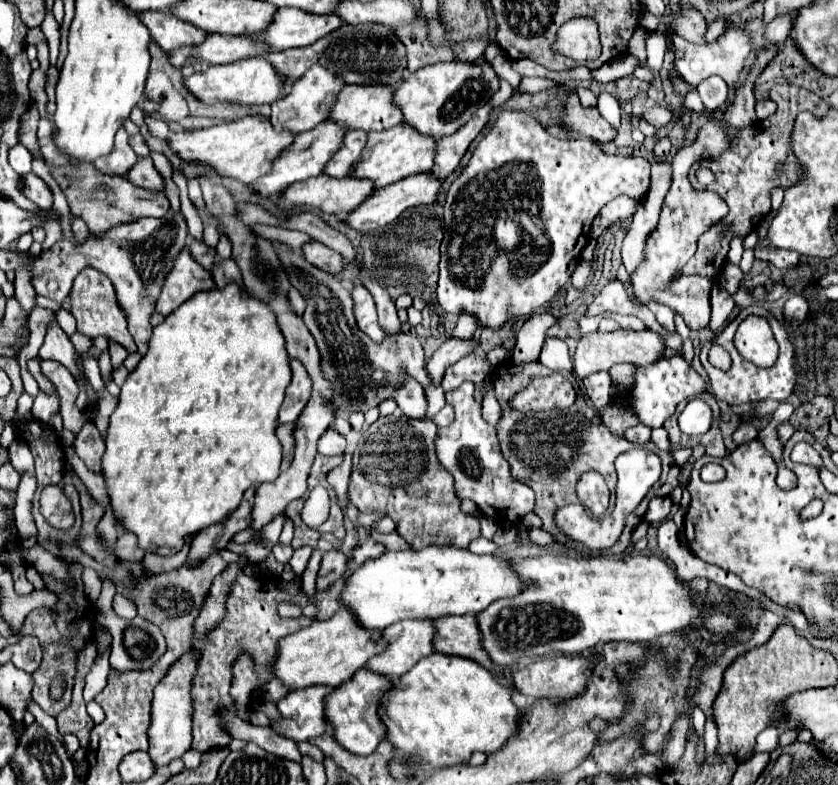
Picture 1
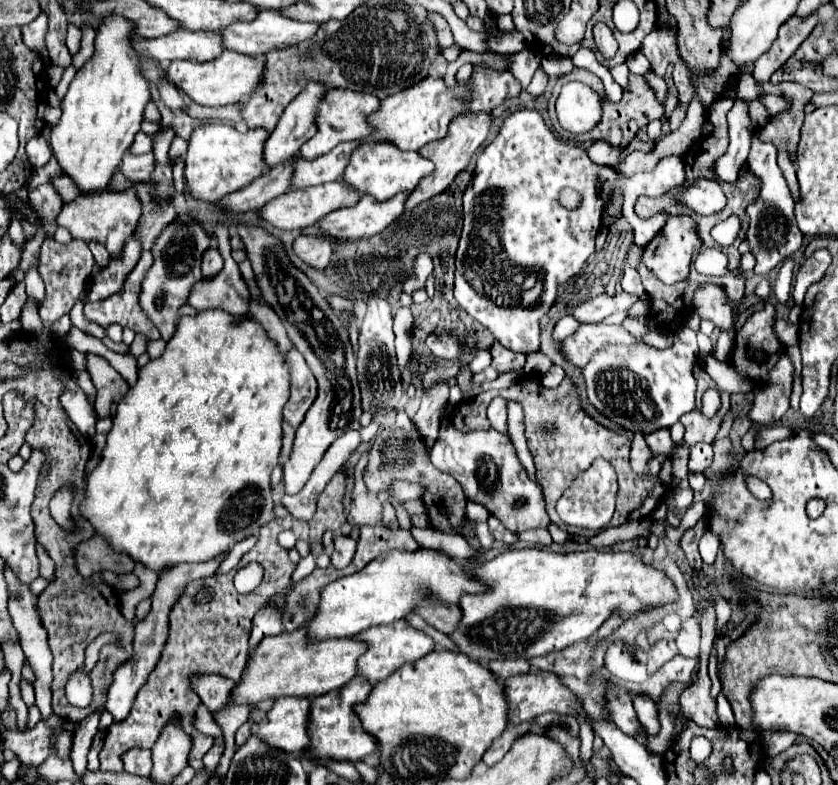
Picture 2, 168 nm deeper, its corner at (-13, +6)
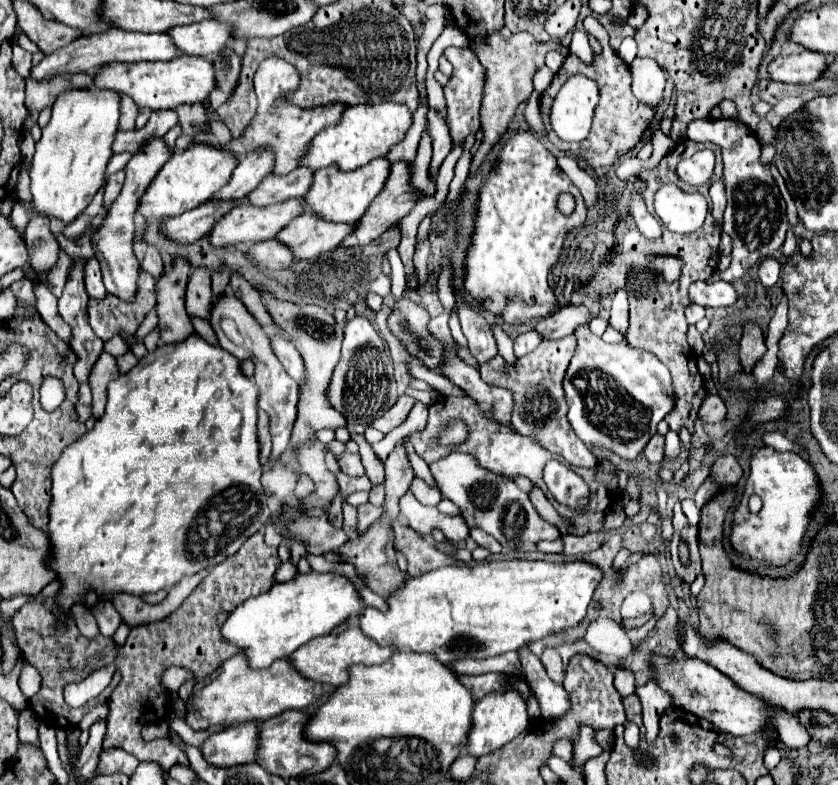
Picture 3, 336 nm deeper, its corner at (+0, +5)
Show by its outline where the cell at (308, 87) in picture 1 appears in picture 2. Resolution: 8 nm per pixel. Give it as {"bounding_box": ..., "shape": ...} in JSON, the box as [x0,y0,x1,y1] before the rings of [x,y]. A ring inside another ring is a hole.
{"bounding_box":[264,83,326,171],"shape":[[[308,83],[298,99],[294,99],[286,107],[276,129],[264,143],[266,171],[276,167],[278,163],[290,161],[298,153],[298,147],[302,147],[302,143],[306,143],[314,135],[314,113],[324,93],[326,87],[322,87],[320,83]]]}

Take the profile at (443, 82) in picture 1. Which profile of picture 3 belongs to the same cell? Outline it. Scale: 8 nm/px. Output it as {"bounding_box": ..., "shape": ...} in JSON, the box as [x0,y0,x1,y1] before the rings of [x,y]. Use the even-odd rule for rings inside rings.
{"bounding_box":[301,102,413,170],"shape":[[[381,102],[381,104],[355,104],[349,106],[341,118],[341,124],[335,128],[327,128],[325,132],[319,132],[313,140],[313,146],[309,148],[307,156],[301,160],[301,166],[319,170],[329,164],[337,164],[341,170],[355,170],[363,164],[367,164],[373,158],[387,156],[391,146],[399,144],[407,130],[413,124],[411,110],[405,108],[405,104],[395,102]]]}

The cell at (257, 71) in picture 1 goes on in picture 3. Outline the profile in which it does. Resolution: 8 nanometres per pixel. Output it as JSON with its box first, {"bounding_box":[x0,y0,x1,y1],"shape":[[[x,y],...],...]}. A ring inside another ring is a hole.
{"bounding_box":[95,56,215,110],"shape":[[[179,56],[169,62],[137,62],[137,64],[107,64],[97,70],[95,76],[97,88],[115,90],[131,96],[139,108],[149,110],[169,110],[179,104],[195,104],[205,102],[215,90],[215,68],[213,62],[201,56]]]}

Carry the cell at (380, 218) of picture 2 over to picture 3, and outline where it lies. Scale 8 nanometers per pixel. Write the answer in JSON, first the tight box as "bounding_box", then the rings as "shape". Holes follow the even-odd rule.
{"bounding_box":[277,210,357,260],"shape":[[[309,210],[293,218],[277,234],[277,240],[287,244],[287,248],[293,252],[297,260],[307,260],[335,250],[345,236],[355,232],[355,226],[357,224],[327,222]]]}

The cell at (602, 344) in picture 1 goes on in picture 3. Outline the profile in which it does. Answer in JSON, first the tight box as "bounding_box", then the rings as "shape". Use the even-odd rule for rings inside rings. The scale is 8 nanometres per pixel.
{"bounding_box":[481,334,595,468],"shape":[[[569,334],[559,340],[543,340],[531,354],[521,356],[515,366],[509,366],[501,356],[495,356],[487,364],[481,364],[481,378],[487,384],[513,388],[517,396],[517,404],[511,416],[513,428],[525,436],[537,436],[541,444],[553,452],[563,456],[573,466],[585,466],[591,468],[595,464],[595,456],[587,450],[587,446],[577,438],[575,430],[571,428],[567,420],[567,404],[563,400],[563,390],[557,388],[557,382],[563,378],[569,360],[573,358],[573,352],[577,348],[575,334]]]}

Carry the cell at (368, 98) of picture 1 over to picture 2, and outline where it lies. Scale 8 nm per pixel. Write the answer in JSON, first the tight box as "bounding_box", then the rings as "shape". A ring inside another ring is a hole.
{"bounding_box":[300,89,380,161],"shape":[[[330,89],[330,91],[326,91],[326,95],[322,97],[322,103],[318,105],[318,111],[316,111],[318,133],[300,147],[300,157],[310,161],[310,159],[316,159],[316,157],[328,153],[338,143],[366,137],[372,131],[366,117],[370,113],[374,113],[378,107],[380,107],[380,99],[374,97],[372,93],[350,91],[350,89]]]}

